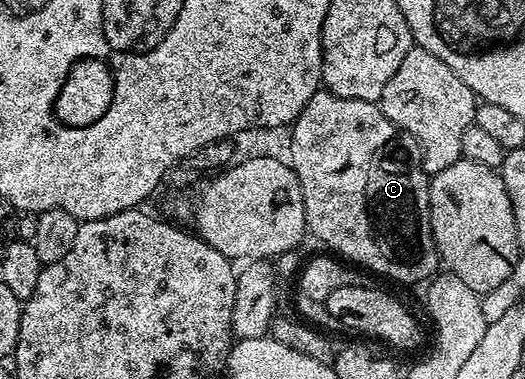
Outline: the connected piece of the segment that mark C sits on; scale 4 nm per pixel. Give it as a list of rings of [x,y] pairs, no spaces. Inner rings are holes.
[[[319,91],[312,95],[312,99],[308,99],[308,103],[304,107],[304,111],[298,116],[295,121],[292,122],[292,128],[289,130],[290,133],[290,157],[288,156],[288,164],[291,169],[294,170],[296,179],[300,183],[300,191],[304,195],[304,211],[306,212],[306,228],[311,234],[315,233],[324,244],[327,245],[327,250],[333,251],[339,258],[345,259],[347,262],[353,263],[355,266],[361,267],[363,270],[369,271],[371,274],[383,273],[386,277],[391,277],[394,281],[422,281],[425,282],[427,279],[435,276],[436,270],[440,265],[440,258],[438,255],[438,248],[434,242],[434,232],[432,231],[432,219],[430,218],[430,177],[422,170],[421,164],[415,163],[414,165],[410,161],[406,161],[406,153],[398,146],[398,137],[400,138],[400,130],[390,122],[385,115],[382,114],[381,108],[375,102],[372,101],[361,101],[360,99],[344,99],[338,97],[335,93],[329,91]]]

